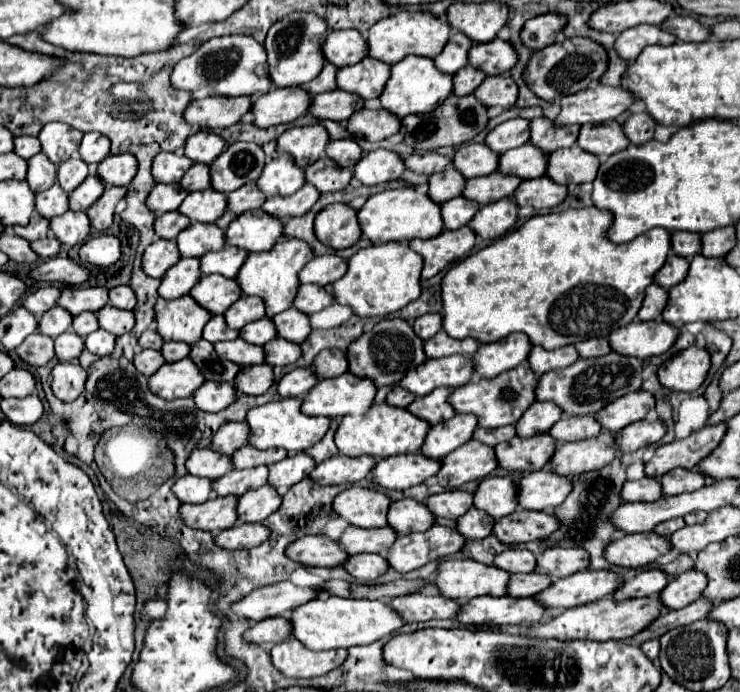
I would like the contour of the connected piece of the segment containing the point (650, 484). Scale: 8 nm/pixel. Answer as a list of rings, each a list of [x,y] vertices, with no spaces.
[[[642,478],[642,480],[628,480],[622,488],[622,500],[624,502],[654,502],[660,500],[662,484],[656,478]]]

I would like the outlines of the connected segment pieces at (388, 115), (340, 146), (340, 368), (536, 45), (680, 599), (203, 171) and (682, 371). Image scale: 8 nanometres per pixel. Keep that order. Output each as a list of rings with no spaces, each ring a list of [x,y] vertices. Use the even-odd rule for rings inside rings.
[[[362,108],[360,112],[356,112],[356,116],[348,120],[348,132],[354,138],[364,138],[370,142],[380,142],[400,130],[402,130],[402,120],[384,108],[380,110]]]
[[[344,138],[344,140],[332,140],[326,148],[326,154],[340,166],[354,168],[362,156],[362,148],[352,138]]]
[[[338,348],[324,350],[324,352],[320,352],[320,356],[316,356],[314,370],[320,380],[322,378],[336,378],[336,376],[348,372],[348,358]]]
[[[544,14],[544,16],[536,16],[532,20],[528,20],[524,24],[522,30],[522,42],[532,48],[532,50],[542,50],[550,44],[554,44],[556,34],[564,32],[564,28],[568,26],[568,18],[562,14]]]
[[[690,568],[688,572],[672,578],[668,582],[668,586],[660,592],[660,598],[664,600],[664,604],[672,610],[684,608],[688,604],[692,604],[694,600],[700,598],[700,592],[704,592],[708,584],[708,576],[700,570]]]
[[[194,164],[194,166],[184,174],[184,178],[180,180],[180,186],[182,186],[186,192],[210,188],[210,186],[212,186],[212,182],[210,182],[210,166],[206,166],[206,164]]]
[[[690,346],[658,368],[658,380],[668,390],[694,392],[706,380],[708,370],[710,370],[708,350]]]

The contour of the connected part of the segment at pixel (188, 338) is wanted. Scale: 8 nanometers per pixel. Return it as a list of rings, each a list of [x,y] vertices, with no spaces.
[[[190,294],[176,300],[158,298],[154,310],[158,332],[166,342],[182,340],[188,344],[196,344],[202,338],[202,328],[212,316]]]

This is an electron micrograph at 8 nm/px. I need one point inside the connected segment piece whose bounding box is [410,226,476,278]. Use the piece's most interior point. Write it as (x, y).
(451, 245)

